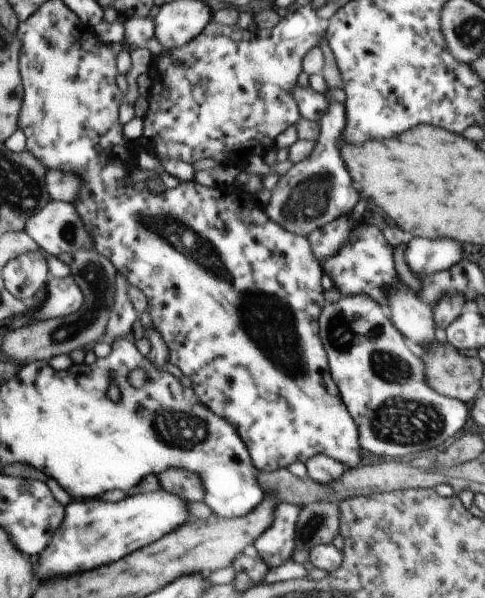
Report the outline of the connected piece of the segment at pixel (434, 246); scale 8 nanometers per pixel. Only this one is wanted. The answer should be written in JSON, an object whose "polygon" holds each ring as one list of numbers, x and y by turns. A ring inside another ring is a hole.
{"polygon":[[411,238,404,248,403,259,407,268,416,275,431,275,445,271,460,262,462,248,452,238,424,240]]}

